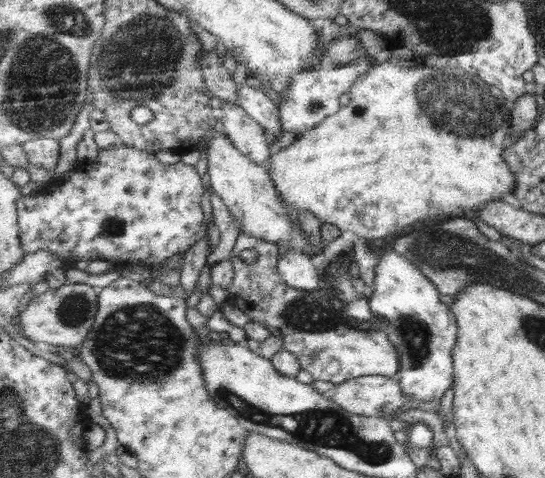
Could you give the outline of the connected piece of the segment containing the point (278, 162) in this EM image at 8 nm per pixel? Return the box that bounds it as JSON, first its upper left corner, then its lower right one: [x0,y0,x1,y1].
[271,57,516,240]

